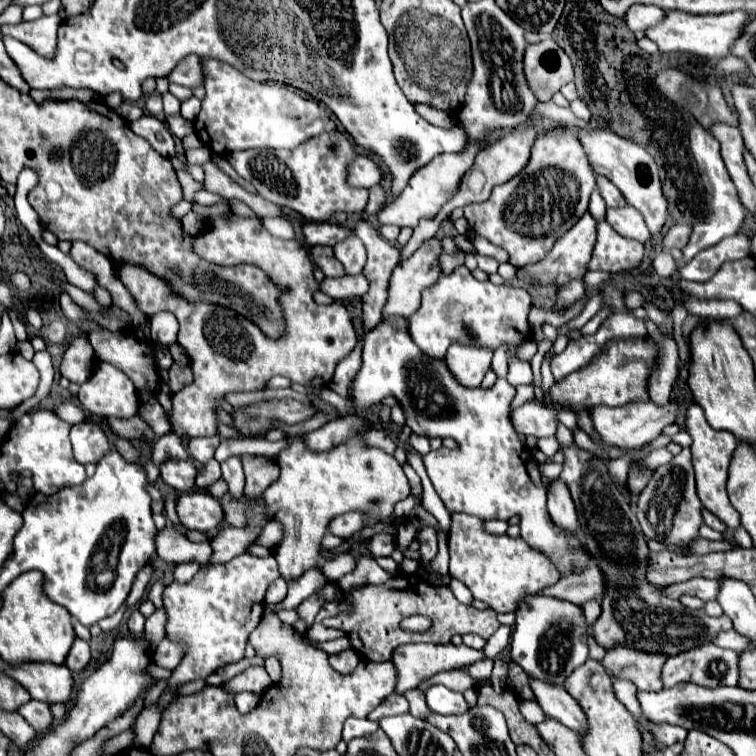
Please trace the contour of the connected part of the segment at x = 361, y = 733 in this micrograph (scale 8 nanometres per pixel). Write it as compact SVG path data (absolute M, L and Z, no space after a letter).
M347 719L345 725L343 725L343 741L349 743L351 739L355 737L367 737L371 735L375 729L379 729L379 723L375 721L369 721L369 719Z

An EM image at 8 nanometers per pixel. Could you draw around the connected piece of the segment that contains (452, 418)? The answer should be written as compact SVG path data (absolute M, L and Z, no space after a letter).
M385 319L381 321L371 333L365 335L363 345L363 365L353 381L353 403L355 409L361 411L373 403L377 403L383 397L397 397L401 403L401 409L405 413L405 423L411 427L413 433L425 435L425 437L453 437L459 447L449 451L429 451L423 457L423 463L427 467L429 479L433 481L435 491L439 493L441 501L445 503L449 513L465 513L473 515L481 521L487 519L501 519L507 521L509 517L517 515L521 519L521 539L541 555L545 555L561 575L577 573L579 569L585 569L587 563L593 559L591 553L585 547L585 541L581 533L569 533L553 523L553 519L547 513L545 505L545 485L539 475L537 461L531 457L531 453L521 443L519 435L509 423L509 407L515 397L515 387L507 379L499 379L491 389L463 389L455 379L451 379L451 373L447 373L447 365L443 361L427 361L423 353L419 353L419 347L411 341L407 333L407 321L405 319Z

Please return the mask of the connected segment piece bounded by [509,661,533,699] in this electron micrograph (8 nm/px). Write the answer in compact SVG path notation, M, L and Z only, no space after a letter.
M509 661L509 679L523 699L533 699L533 693L531 693L531 687L529 687L529 677L515 661Z

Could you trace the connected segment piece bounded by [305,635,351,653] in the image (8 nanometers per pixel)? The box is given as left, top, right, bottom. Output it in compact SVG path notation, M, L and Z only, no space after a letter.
M305 635L305 639L307 639L307 641L309 641L313 647L323 649L325 653L341 653L341 651L345 651L345 649L351 649L351 641L349 641L349 637L347 637L347 635L337 637L337 639L333 639L333 641L325 641L325 643L313 641L313 639L309 639L307 635Z

